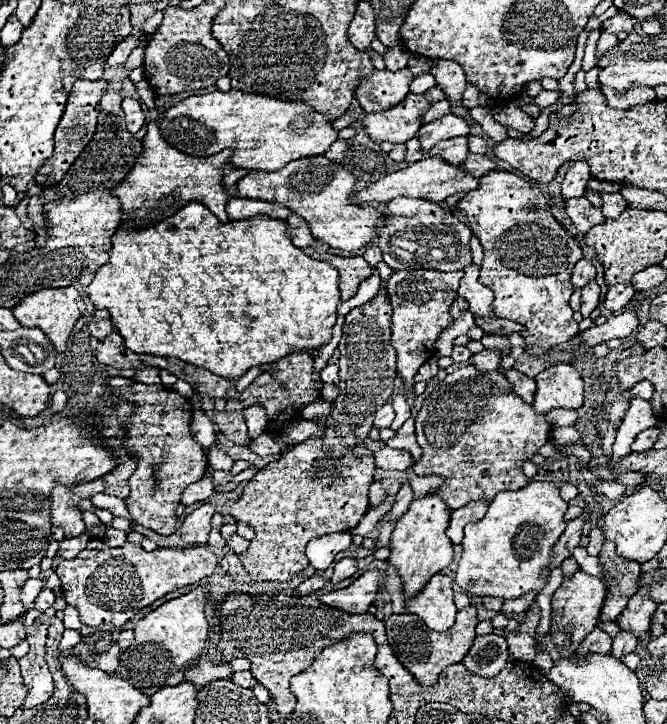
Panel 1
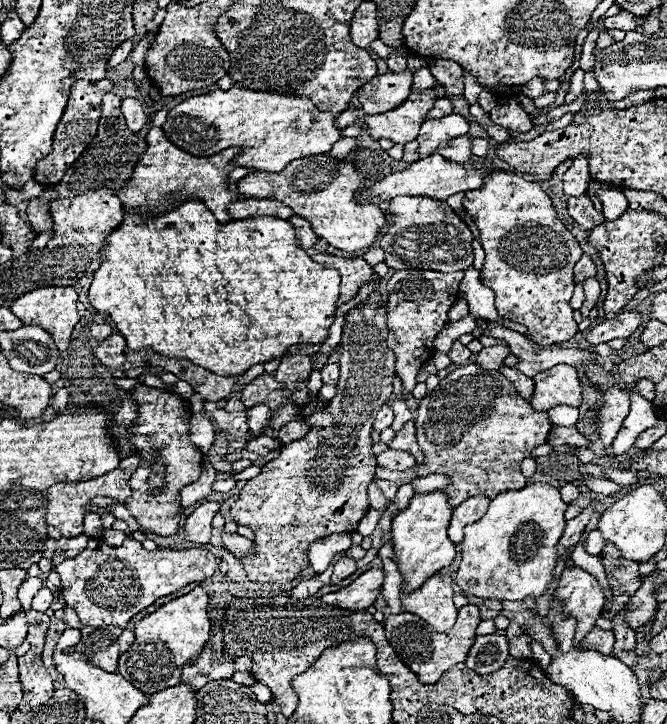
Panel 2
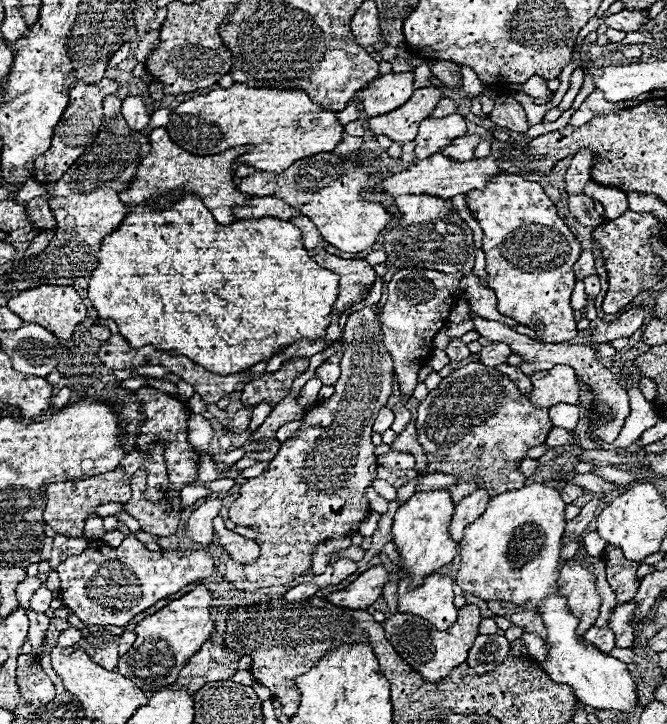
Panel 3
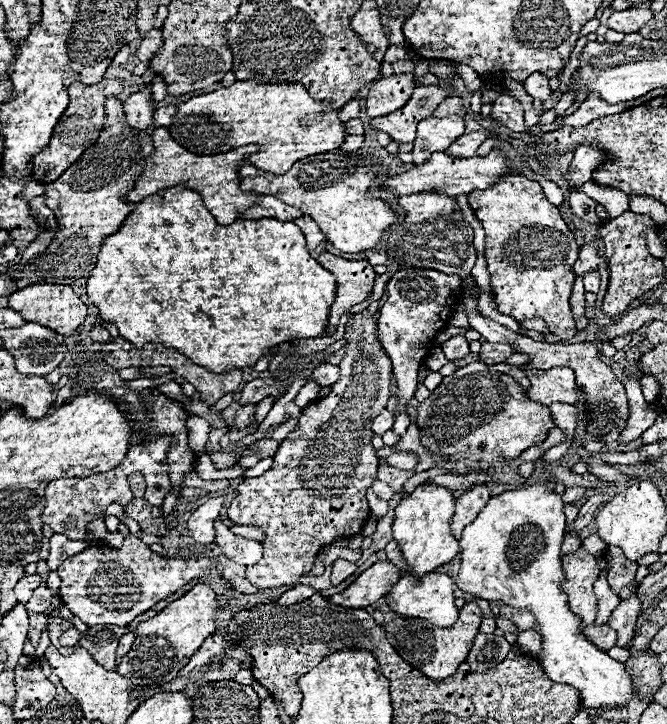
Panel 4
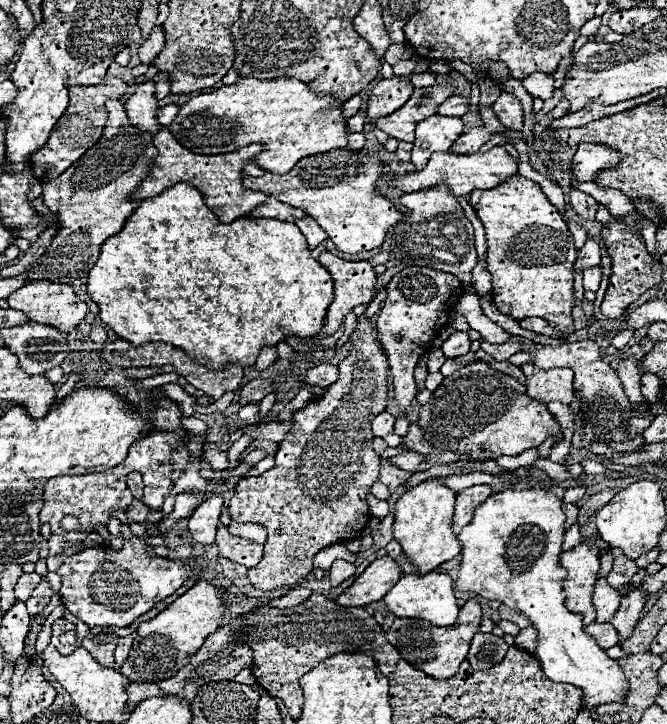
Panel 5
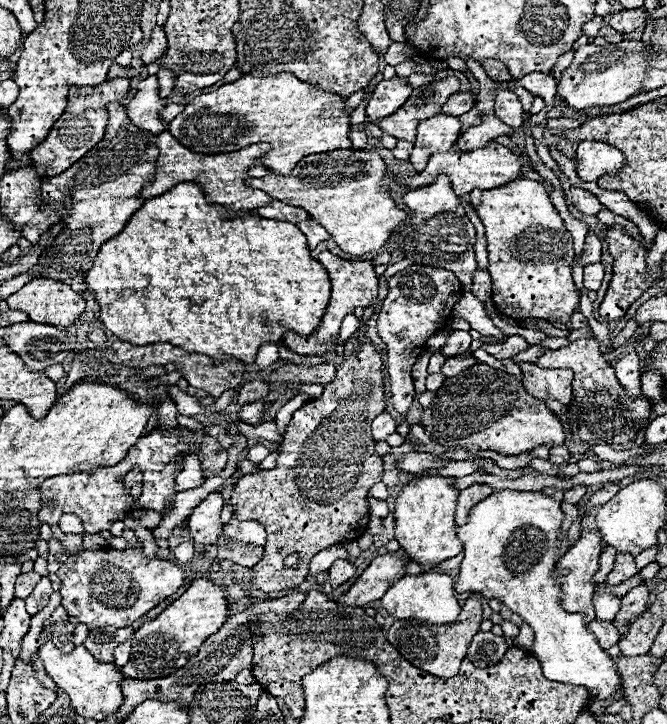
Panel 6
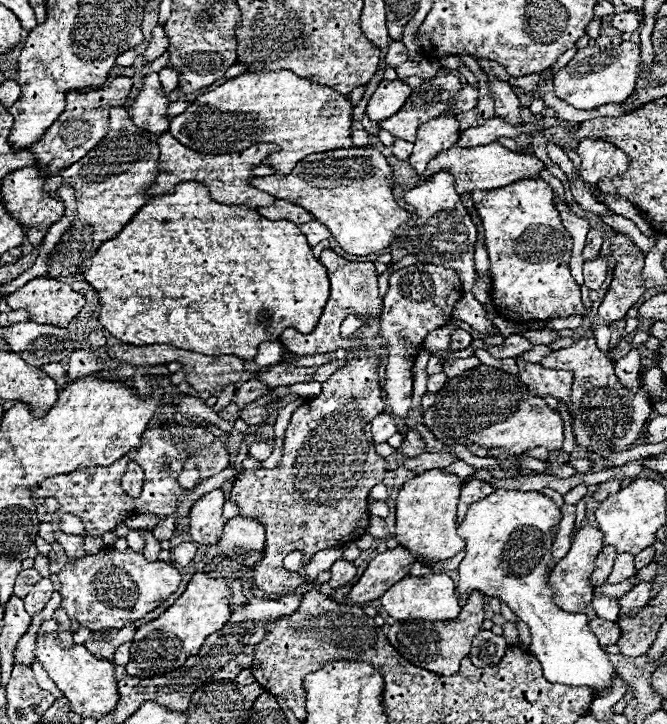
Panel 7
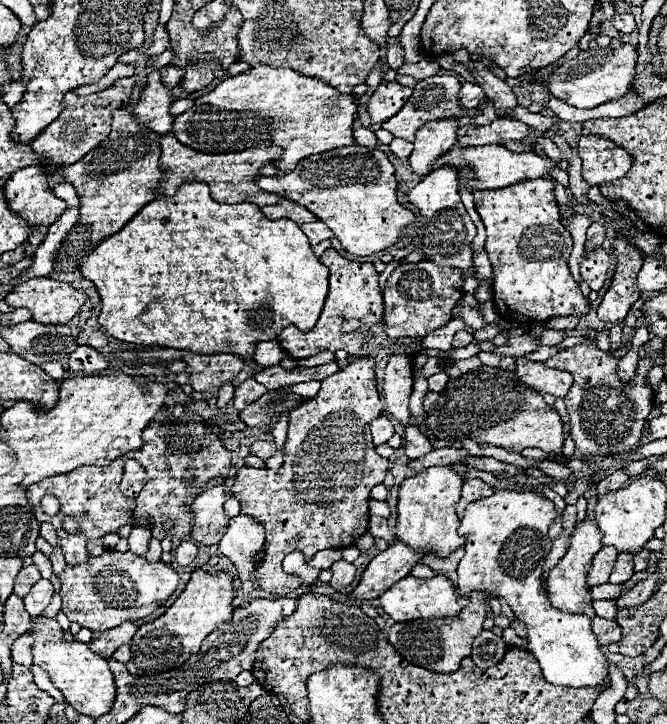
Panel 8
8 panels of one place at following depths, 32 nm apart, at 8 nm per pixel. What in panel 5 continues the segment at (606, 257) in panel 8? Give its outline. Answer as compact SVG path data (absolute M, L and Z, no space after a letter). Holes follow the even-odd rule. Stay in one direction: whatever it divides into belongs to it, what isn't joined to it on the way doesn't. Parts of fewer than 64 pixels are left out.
M598 266L590 268L584 272L584 288L590 290L590 292L596 292L598 286L600 286L600 280L602 280L602 272Z

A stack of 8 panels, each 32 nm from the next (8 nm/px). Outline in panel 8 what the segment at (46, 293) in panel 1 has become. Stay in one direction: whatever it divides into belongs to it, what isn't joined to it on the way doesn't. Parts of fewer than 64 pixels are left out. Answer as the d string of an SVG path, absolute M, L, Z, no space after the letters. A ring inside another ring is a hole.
M32 278L28 282L24 282L22 286L18 286L14 292L10 292L4 298L12 308L26 308L32 312L32 318L36 322L54 322L54 324L68 324L80 310L80 306L86 302L86 294L84 290L74 290L70 284L66 282L58 282L52 278Z

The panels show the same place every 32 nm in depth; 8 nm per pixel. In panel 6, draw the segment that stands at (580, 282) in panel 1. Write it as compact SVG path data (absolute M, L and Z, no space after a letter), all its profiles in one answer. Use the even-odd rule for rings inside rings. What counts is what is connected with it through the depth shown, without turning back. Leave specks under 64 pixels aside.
M588 234L578 264L580 266L588 266L588 264L594 264L594 262L600 262L600 236Z

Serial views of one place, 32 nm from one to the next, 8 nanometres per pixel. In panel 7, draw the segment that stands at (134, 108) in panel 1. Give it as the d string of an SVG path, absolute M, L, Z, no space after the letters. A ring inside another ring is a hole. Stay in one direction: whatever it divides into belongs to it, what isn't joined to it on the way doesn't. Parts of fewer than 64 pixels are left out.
M150 74L140 82L140 92L132 100L128 114L138 128L162 134L170 126L170 120L166 118L166 108L168 108L168 96L162 94L158 74Z

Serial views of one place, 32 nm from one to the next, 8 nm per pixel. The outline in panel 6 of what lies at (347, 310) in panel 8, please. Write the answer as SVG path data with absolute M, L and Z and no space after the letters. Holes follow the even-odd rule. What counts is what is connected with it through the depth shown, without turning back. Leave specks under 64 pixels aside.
M324 250L318 256L318 260L322 260L322 266L328 270L328 274L332 278L332 298L330 298L330 304L322 318L322 324L316 330L316 334L312 334L312 336L300 336L294 332L288 332L284 336L284 344L302 356L314 356L314 354L324 354L328 350L334 350L340 344L340 340L330 344L330 338L334 338L340 332L340 324L342 324L344 316L352 314L354 308L368 308L368 306L376 304L376 296L378 296L378 274L374 272L372 262L348 262L328 250Z

